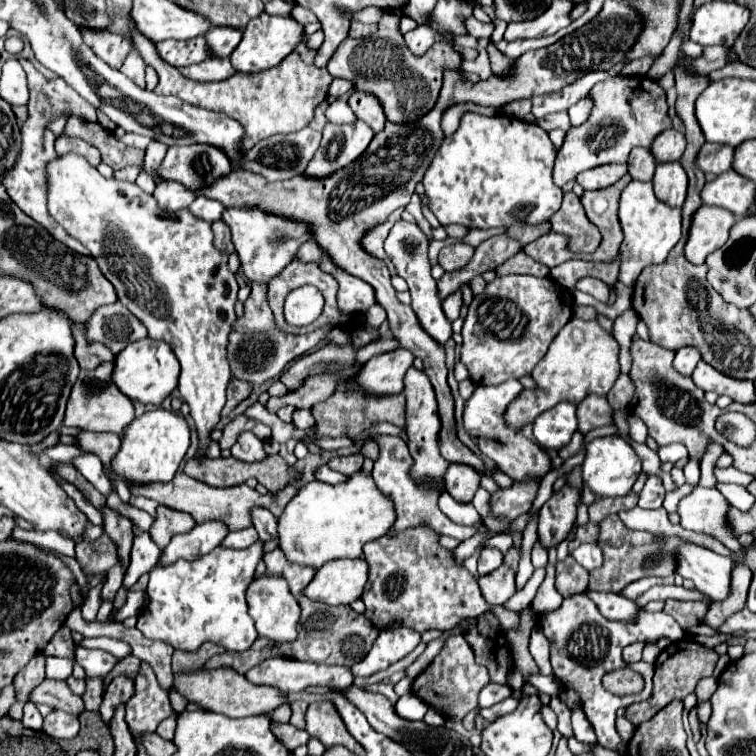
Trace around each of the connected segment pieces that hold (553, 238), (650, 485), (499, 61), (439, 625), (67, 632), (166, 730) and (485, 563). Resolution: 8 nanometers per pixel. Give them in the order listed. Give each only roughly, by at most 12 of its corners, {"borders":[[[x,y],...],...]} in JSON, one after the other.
{"borders":[[[545,233],[523,247],[531,259],[547,267],[569,255],[561,233]],[[651,475],[639,493],[638,506],[658,509],[665,497],[659,477]],[[489,39],[487,53],[495,75],[509,73],[511,59],[507,59]],[[431,529],[363,547],[379,631],[453,629],[493,611]],[[69,627],[49,641],[45,655],[74,659],[75,643]],[[175,715],[161,721],[157,733],[163,739],[173,739]],[[482,548],[479,575],[495,571],[503,563],[496,548]]]}

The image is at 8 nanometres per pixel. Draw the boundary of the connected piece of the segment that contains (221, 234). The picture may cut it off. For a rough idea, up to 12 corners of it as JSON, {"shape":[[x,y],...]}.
{"shape":[[223,221],[211,225],[213,245],[221,253],[231,255],[231,233]]}

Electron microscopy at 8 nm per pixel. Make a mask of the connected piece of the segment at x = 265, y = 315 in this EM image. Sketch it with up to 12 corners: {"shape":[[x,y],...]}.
{"shape":[[251,285],[229,335],[233,377],[263,383],[329,329],[283,333],[267,285]]}

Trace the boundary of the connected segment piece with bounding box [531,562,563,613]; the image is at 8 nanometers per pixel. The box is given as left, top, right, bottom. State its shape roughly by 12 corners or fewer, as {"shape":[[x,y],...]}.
{"shape":[[555,566],[545,580],[531,604],[536,613],[554,611],[563,602],[555,587]]}

